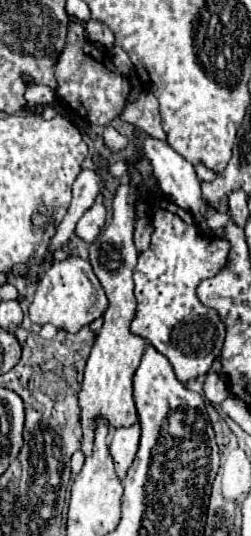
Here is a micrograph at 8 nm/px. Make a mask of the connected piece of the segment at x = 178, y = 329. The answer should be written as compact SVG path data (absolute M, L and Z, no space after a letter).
M165 197L151 203L151 223L151 245L147 251L139 253L133 273L137 313L131 329L149 339L151 345L169 359L177 379L187 383L189 379L203 377L223 347L225 325L217 311L205 307L197 299L197 285L223 269L229 255L229 243L217 237L199 237L191 213L169 203Z

